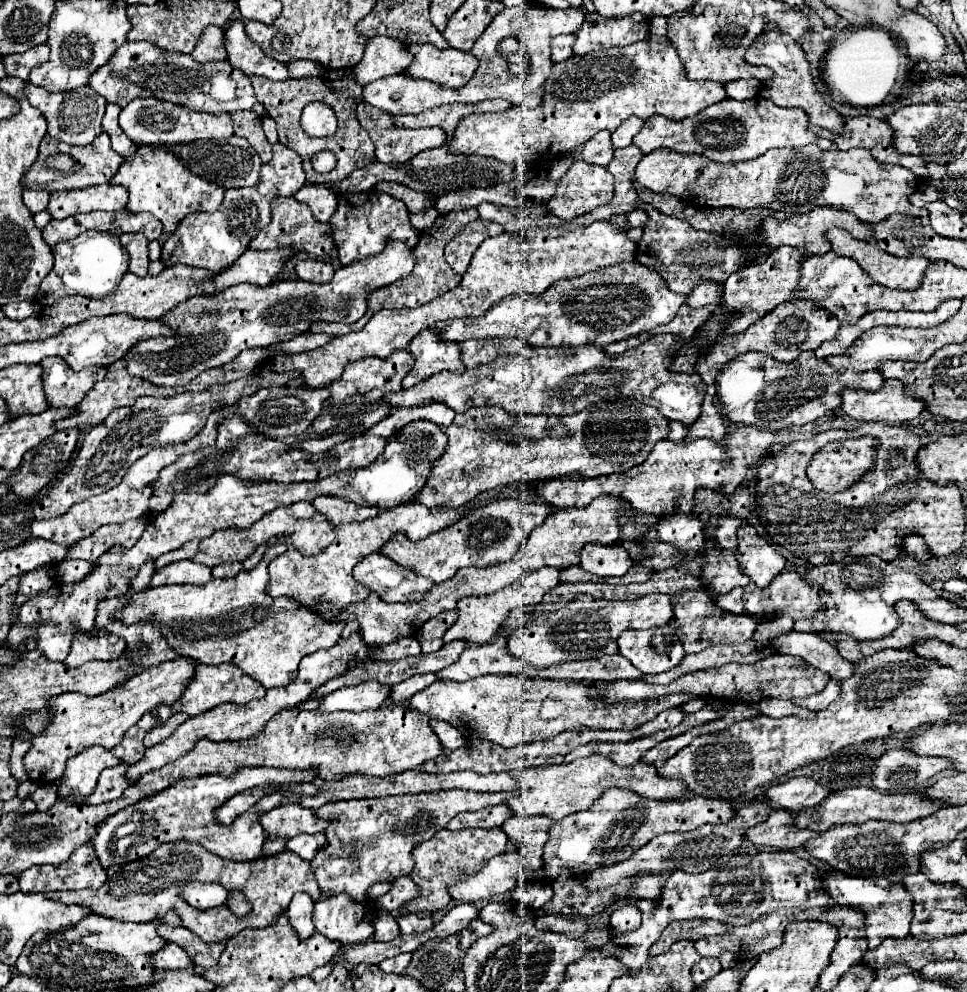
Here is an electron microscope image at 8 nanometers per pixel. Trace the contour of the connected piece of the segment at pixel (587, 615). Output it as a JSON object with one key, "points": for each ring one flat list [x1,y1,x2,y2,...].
{"points":[[579,594,563,610,551,614,535,614,535,620,529,620,509,638,507,650,513,656,533,664,535,668,547,668,555,662,567,660,599,658,599,654,617,652,617,638,623,630,647,630,665,626,673,618,673,604,667,594,649,594,639,600,625,602,607,602,589,594]]}

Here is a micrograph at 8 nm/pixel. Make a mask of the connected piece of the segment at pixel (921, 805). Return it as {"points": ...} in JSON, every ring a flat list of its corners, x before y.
{"points":[[857,786,857,788,845,788,839,792,829,794,819,806,801,810,795,814,795,828,809,828,817,832,825,832,835,824,861,824,867,820,889,820,889,822,913,822,919,818,925,818,941,808,939,802,931,802,923,798,921,794,885,794,873,788]]}

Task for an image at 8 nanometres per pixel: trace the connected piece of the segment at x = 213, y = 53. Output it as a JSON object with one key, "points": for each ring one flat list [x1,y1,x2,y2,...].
{"points":[[209,26,191,54,197,62,217,62,227,58,227,50,223,46,223,30,217,26]]}

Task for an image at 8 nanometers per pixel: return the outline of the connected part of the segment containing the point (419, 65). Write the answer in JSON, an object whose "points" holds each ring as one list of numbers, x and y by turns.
{"points":[[411,44,407,50,413,54,413,62,405,74,431,80,445,88,463,88,477,70,477,60,471,52,459,52,455,48,439,50,435,44]]}

